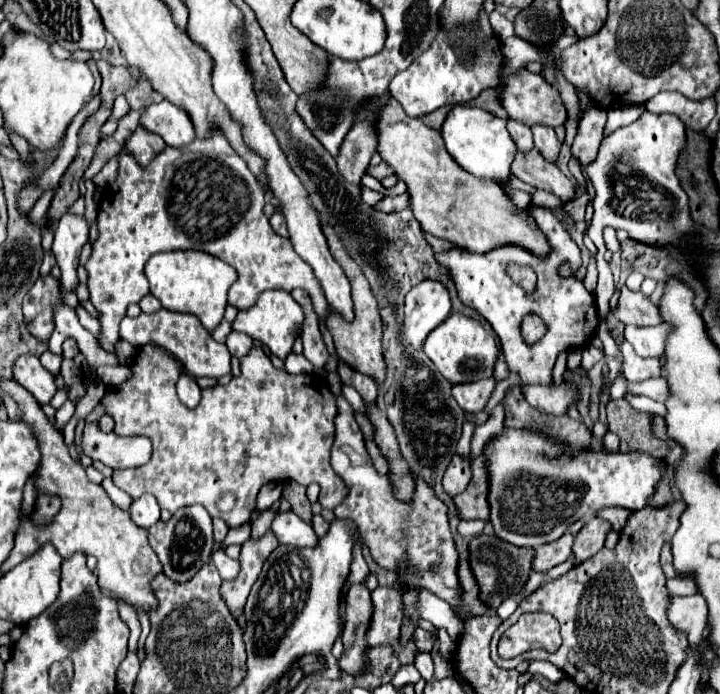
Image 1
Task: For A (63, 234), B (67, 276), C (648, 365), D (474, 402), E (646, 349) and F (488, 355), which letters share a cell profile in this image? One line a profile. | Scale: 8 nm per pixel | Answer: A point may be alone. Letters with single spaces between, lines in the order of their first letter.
A B
C
D
E
F

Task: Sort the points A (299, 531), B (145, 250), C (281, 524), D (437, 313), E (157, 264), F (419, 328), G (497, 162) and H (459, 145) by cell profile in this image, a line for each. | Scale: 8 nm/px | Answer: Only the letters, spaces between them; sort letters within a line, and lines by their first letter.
A C
B
D F
E
G H

